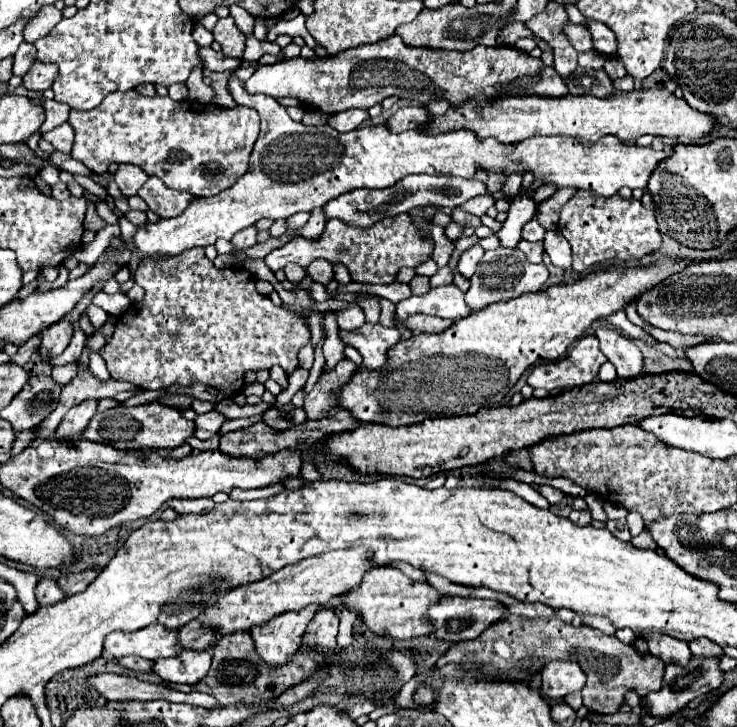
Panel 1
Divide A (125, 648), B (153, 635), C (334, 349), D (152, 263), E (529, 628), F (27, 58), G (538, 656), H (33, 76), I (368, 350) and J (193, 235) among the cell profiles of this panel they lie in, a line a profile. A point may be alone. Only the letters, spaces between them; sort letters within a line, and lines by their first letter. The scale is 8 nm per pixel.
A B
C
D
E G
F
H
I
J

